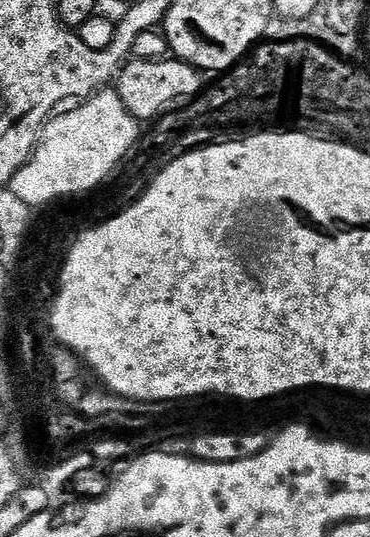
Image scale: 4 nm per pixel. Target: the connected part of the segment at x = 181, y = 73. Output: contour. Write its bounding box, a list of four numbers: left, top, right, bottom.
[115,56,203,124]

